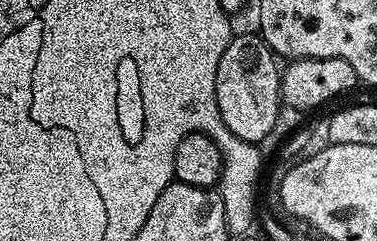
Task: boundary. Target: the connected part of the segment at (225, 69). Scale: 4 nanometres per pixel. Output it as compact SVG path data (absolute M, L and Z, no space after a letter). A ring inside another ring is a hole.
M258 32L232 36L221 63L217 63L217 107L225 127L246 141L263 143L279 121L281 106L281 65Z

